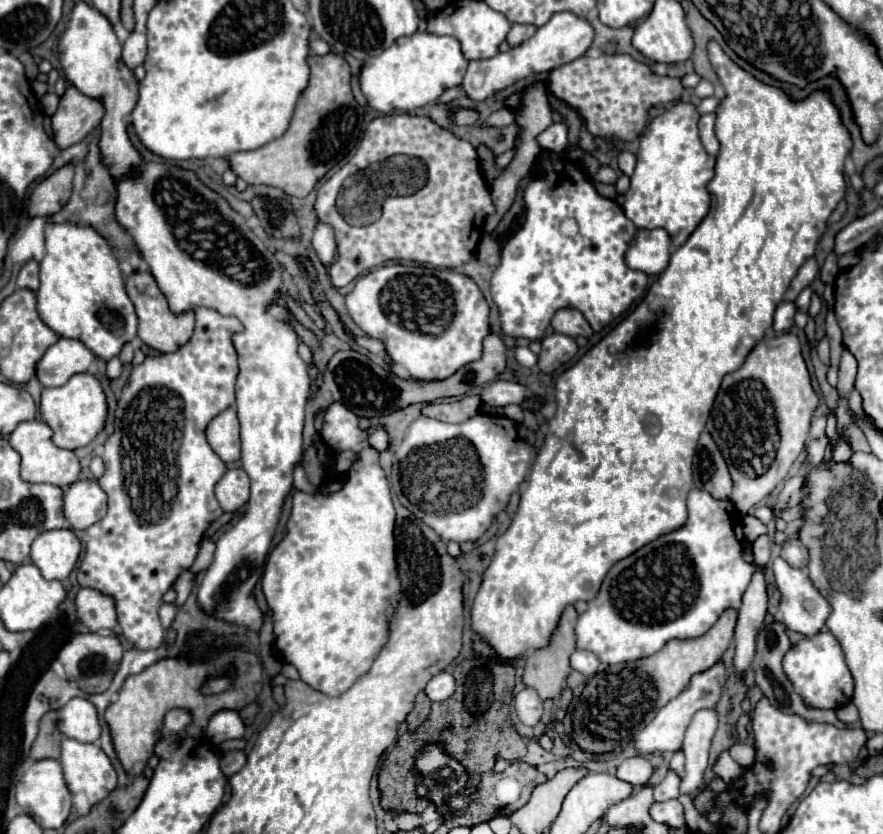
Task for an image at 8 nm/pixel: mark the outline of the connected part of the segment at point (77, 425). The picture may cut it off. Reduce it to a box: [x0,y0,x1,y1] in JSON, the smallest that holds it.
[41,374,107,450]

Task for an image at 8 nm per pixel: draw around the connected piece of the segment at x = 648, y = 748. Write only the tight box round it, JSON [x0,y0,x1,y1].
[635,660,727,754]

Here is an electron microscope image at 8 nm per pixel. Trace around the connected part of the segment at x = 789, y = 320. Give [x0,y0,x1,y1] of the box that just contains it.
[773,302,795,334]

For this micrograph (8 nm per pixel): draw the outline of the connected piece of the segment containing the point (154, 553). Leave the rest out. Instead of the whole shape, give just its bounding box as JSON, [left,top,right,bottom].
[77,308,241,650]

